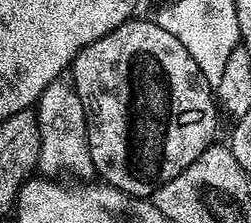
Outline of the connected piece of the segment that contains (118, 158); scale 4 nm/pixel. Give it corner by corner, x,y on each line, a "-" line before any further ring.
139,20
126,21
121,27
109,31
109,35
97,39
97,43
89,43
89,47
85,47
75,56
75,62
71,64
69,70
69,77
73,82
76,95
81,99
87,112
87,146
95,173
103,176
100,178
106,184
112,185
114,189
120,189
134,197
150,198
159,186
164,185
169,179
181,175
181,171
185,171
185,167
189,167
189,163
193,163
193,159
197,159
197,155
201,155
201,151
205,151
216,140
217,98
212,85
207,82
205,75
201,75
201,67
197,67
197,63
193,63
193,55
189,55
189,51
185,51
185,47
181,47
181,42
173,39
173,35
169,35
169,31
165,31
165,27
161,27
158,20

